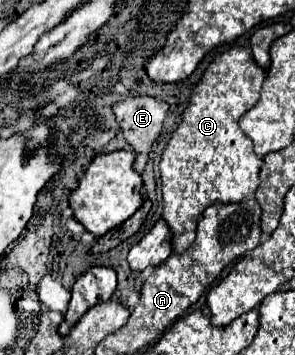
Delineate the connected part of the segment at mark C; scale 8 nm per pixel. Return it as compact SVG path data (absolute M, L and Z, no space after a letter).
M232 47L218 55L212 65L202 75L202 81L196 85L190 105L182 115L180 127L172 133L160 161L160 179L162 179L162 195L164 195L164 221L172 231L172 249L174 253L184 253L194 243L194 231L198 217L202 211L214 203L240 203L256 193L260 187L258 171L262 167L262 159L254 157L250 139L238 127L240 115L254 107L258 101L260 87L264 83L264 69L258 67L250 55L250 49Z

